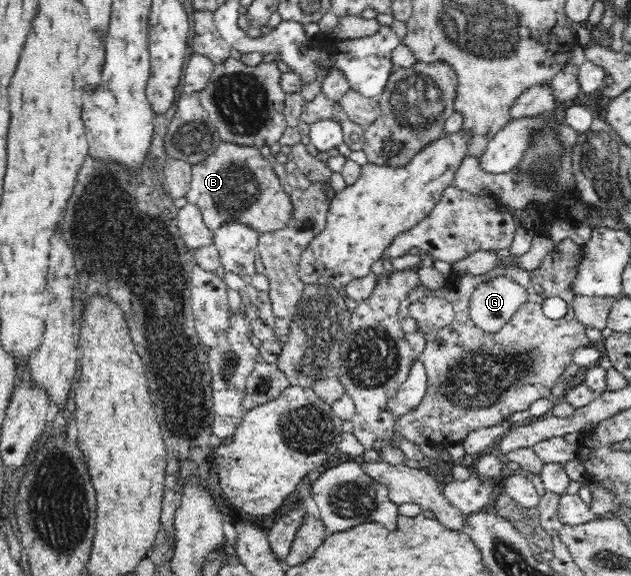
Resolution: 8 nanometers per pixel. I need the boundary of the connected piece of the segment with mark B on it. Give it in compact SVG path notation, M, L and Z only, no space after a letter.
M222 140L206 160L191 165L186 198L200 207L205 224L213 232L232 220L248 224L261 234L280 230L289 222L293 209L292 201L260 148Z

